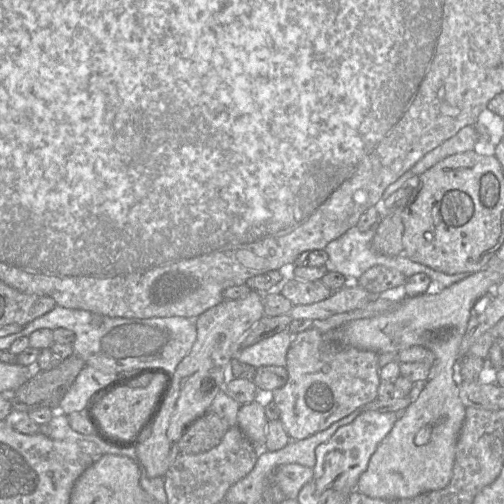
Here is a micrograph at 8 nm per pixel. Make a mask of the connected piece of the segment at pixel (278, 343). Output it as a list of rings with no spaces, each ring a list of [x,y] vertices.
[[[287,330],[279,332],[238,350],[234,358],[255,368],[271,365],[286,367],[287,352],[293,337],[294,335]]]

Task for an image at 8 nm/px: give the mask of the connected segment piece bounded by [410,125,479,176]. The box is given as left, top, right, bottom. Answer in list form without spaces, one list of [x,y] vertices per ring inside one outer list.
[[[474,125],[466,126],[425,154],[410,170],[414,175],[419,176],[449,156],[474,150],[478,140],[479,135]]]

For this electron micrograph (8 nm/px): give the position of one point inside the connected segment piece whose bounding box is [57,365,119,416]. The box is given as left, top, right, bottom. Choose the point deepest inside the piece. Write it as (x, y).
(90, 379)

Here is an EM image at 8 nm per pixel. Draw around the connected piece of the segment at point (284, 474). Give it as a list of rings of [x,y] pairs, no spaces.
[[[297,463],[281,465],[272,473],[272,483],[278,485],[287,499],[297,499],[300,490],[312,479],[313,468]]]

